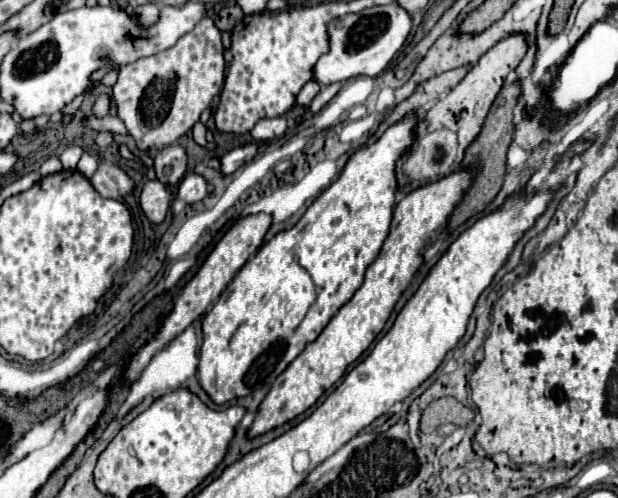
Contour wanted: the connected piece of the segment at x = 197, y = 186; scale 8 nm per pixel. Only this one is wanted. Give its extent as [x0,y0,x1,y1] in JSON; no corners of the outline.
[176,174,208,204]

